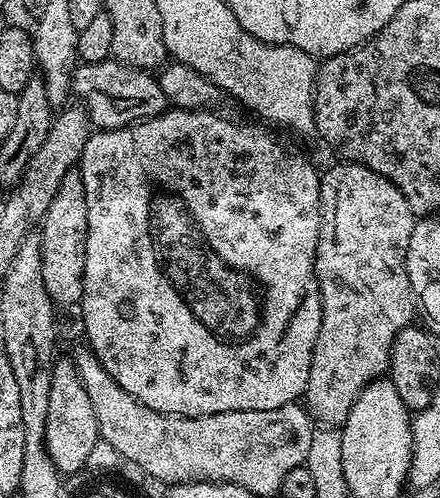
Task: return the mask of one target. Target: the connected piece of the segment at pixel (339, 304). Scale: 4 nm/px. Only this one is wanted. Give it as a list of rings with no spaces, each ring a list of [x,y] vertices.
[[[336,161],[332,168],[326,170],[320,177],[320,232],[318,233],[318,249],[316,250],[316,280],[320,290],[320,300],[322,301],[322,325],[318,329],[318,341],[314,345],[314,353],[310,357],[310,381],[304,390],[303,402],[306,404],[306,410],[317,424],[323,425],[328,429],[339,429],[343,427],[358,393],[366,389],[374,380],[381,378],[389,370],[392,361],[392,346],[394,337],[402,333],[413,322],[412,318],[417,318],[418,304],[416,294],[412,292],[410,277],[406,273],[406,249],[410,245],[410,233],[414,216],[406,197],[400,190],[392,184],[382,173],[374,173],[361,163],[351,161]]]

